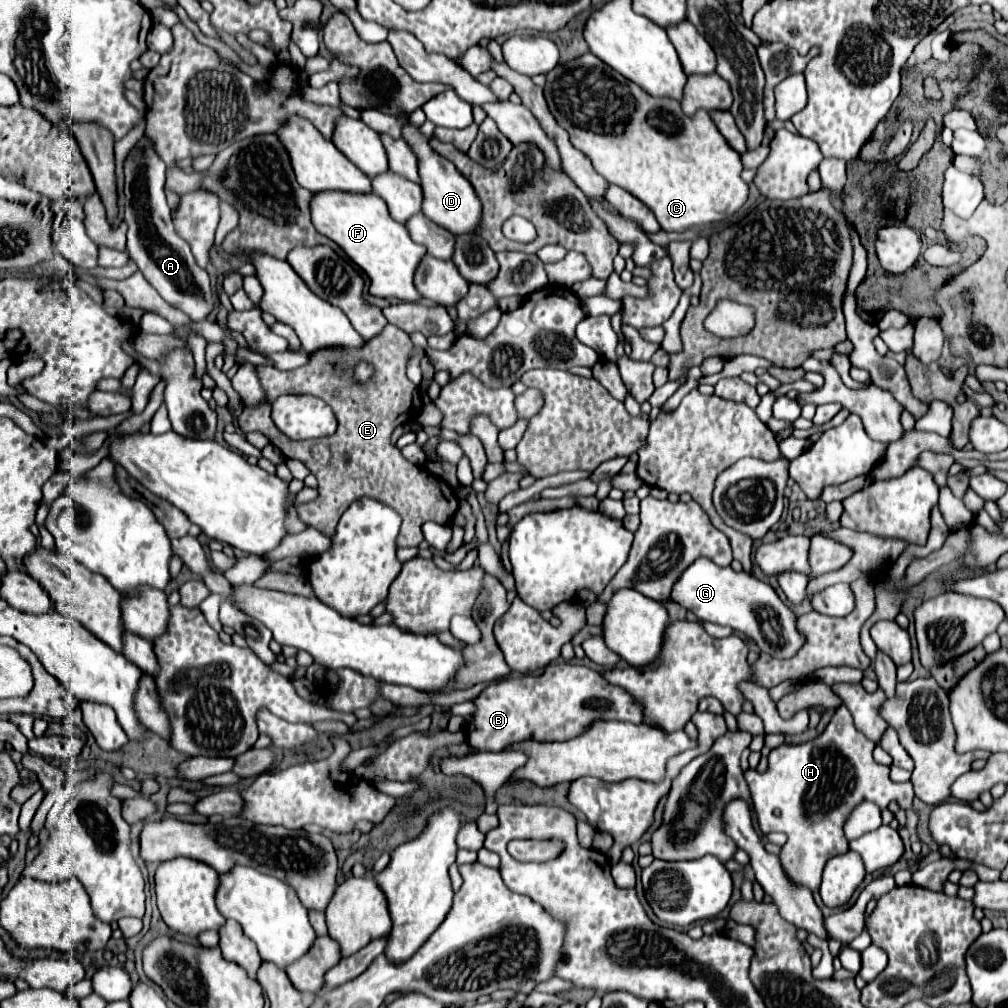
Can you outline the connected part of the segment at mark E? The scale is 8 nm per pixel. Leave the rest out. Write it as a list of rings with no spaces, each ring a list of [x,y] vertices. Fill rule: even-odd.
[[[386,324],[382,334],[366,340],[366,344],[360,349],[330,347],[329,364],[310,362],[292,372],[280,372],[262,364],[256,366],[258,380],[266,393],[266,399],[256,406],[244,406],[244,412],[238,416],[238,428],[244,434],[262,432],[270,440],[270,444],[280,448],[286,458],[300,460],[316,476],[318,496],[308,504],[300,504],[296,510],[306,526],[318,528],[324,536],[334,534],[342,512],[346,512],[346,508],[362,496],[380,500],[402,516],[400,534],[396,538],[398,548],[418,546],[424,540],[424,522],[432,520],[436,524],[450,524],[458,510],[458,496],[444,480],[436,480],[436,476],[432,476],[426,468],[422,470],[420,466],[408,462],[400,454],[400,450],[390,444],[394,428],[412,418],[414,406],[416,410],[422,408],[422,396],[406,376],[406,366],[412,356],[412,350],[414,344],[410,336],[400,328]],[[361,361],[374,365],[373,376],[364,384],[358,384],[354,380],[354,368]],[[282,394],[314,394],[322,398],[338,418],[336,432],[328,438],[318,440],[288,440],[270,418],[272,402]]]

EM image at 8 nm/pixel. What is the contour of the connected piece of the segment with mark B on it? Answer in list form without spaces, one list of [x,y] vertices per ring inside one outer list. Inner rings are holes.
[[[558,662],[558,664],[548,664],[542,674],[512,674],[512,678],[504,678],[502,682],[490,684],[484,688],[476,698],[476,714],[468,722],[468,744],[480,752],[502,752],[508,744],[514,742],[524,742],[524,740],[538,740],[538,742],[552,742],[552,740],[568,740],[584,732],[592,720],[622,720],[622,722],[632,722],[632,724],[642,724],[644,722],[644,712],[642,704],[630,696],[620,686],[614,686],[602,676],[586,666],[580,664],[568,664],[568,662]]]

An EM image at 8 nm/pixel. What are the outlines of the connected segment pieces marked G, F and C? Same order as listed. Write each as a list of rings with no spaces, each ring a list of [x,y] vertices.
[[[698,558],[674,584],[672,598],[686,610],[694,612],[698,620],[730,626],[734,632],[752,638],[762,654],[780,660],[796,656],[806,642],[804,634],[796,628],[796,614],[778,598],[774,588],[746,572],[734,572],[730,566],[718,568],[714,562]]]
[[[318,192],[312,194],[310,214],[314,228],[336,242],[348,258],[352,258],[372,280],[370,294],[380,298],[398,298],[416,302],[420,300],[412,278],[414,268],[420,264],[426,248],[414,244],[406,234],[406,226],[392,220],[386,202],[376,194],[354,194],[354,192]]]
[[[586,52],[574,60],[560,62],[546,74],[544,98],[556,122],[570,134],[570,142],[594,166],[594,170],[644,202],[656,216],[662,230],[680,232],[692,226],[720,222],[734,214],[748,198],[748,184],[740,178],[740,154],[726,144],[706,110],[686,116],[672,98],[654,98],[638,84],[614,72],[598,56]]]

